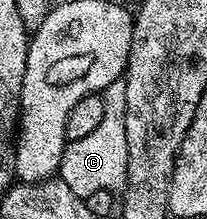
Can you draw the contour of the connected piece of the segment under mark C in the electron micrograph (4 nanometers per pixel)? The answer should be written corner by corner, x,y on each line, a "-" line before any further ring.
124,83
107,86
101,96
103,118
85,138
70,140
60,160
58,177
65,181
76,197
85,199
98,190
120,193
127,182
127,126
125,125
125,103
127,90

